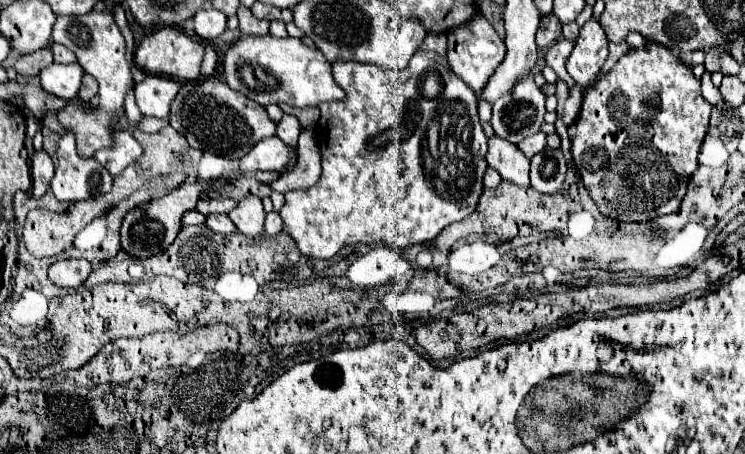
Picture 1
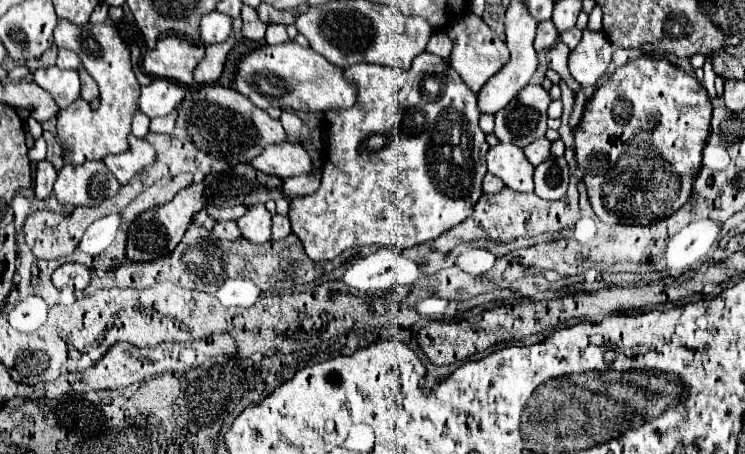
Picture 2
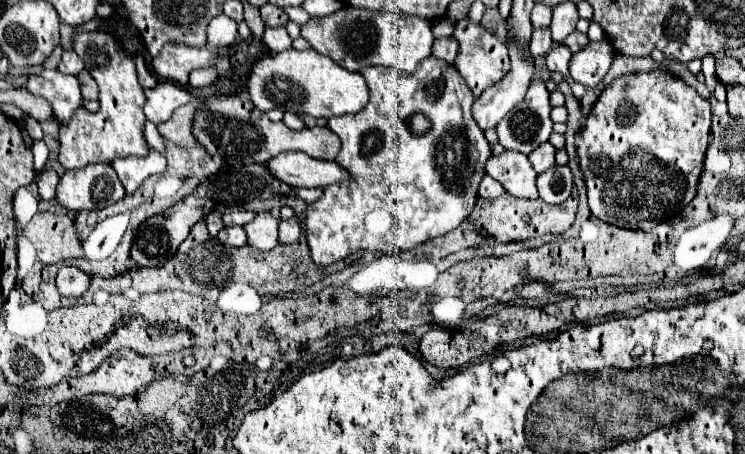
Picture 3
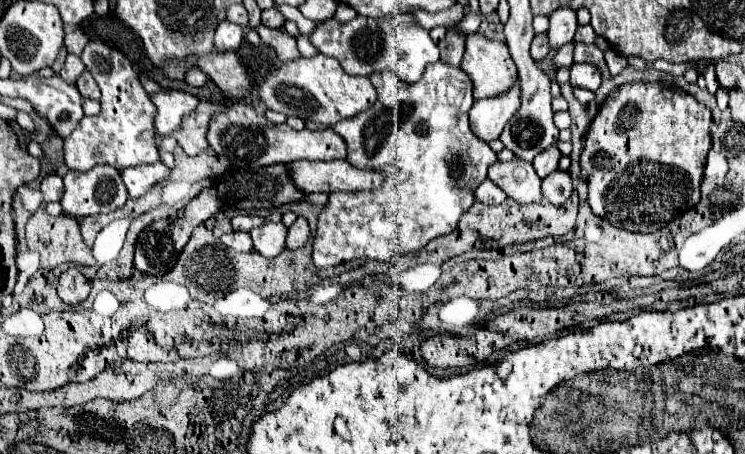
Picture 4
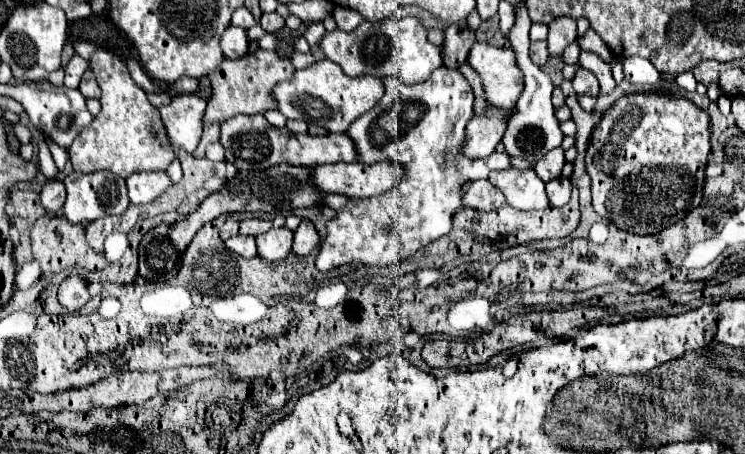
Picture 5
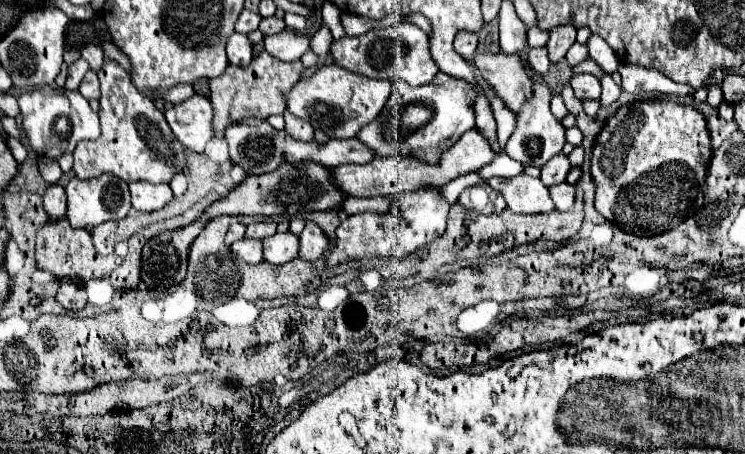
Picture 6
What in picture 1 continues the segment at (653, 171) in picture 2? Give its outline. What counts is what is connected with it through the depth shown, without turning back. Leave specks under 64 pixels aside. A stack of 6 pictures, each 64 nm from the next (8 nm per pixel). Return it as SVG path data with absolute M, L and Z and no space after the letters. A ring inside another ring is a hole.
M654 42L628 52L604 78L594 82L584 94L582 110L574 124L572 156L600 214L616 222L650 222L678 210L688 192L688 180L698 168L698 154L708 132L710 110L712 104L704 100L700 80L692 74L692 68L674 52ZM648 98L662 98L662 104L648 104Z

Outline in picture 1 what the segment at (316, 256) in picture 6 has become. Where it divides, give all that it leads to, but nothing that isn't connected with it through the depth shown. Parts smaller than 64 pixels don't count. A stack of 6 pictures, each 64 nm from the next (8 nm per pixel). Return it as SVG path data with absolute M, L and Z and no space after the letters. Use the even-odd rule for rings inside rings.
M270 212L268 216L266 216L266 224L264 224L264 228L266 228L266 234L268 236L278 236L280 232L282 232L282 218L280 218L280 214L278 212Z

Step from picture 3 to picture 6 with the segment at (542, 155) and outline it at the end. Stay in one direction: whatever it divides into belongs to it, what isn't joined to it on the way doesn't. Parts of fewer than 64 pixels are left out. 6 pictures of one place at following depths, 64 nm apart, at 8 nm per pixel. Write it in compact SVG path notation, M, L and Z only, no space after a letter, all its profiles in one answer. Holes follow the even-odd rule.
M558 154L558 156L554 156L548 164L542 166L542 176L540 176L540 180L544 182L546 188L550 188L550 186L554 186L554 184L562 184L562 182L566 182L566 176L568 176L570 168L572 168L570 160L568 160L564 154Z

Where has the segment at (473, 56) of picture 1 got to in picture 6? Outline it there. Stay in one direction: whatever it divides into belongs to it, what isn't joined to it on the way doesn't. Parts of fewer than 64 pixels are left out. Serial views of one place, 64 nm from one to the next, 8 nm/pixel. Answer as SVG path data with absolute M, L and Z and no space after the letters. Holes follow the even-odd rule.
M476 52L474 64L480 68L486 82L496 90L504 104L512 112L520 112L524 100L532 96L532 76L522 64L522 58L504 54L480 54Z

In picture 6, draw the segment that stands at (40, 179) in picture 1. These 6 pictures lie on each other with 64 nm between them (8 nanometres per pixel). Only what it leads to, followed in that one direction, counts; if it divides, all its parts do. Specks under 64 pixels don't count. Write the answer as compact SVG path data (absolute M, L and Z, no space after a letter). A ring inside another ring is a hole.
M50 186L44 194L44 210L52 220L66 216L66 192L62 186Z

